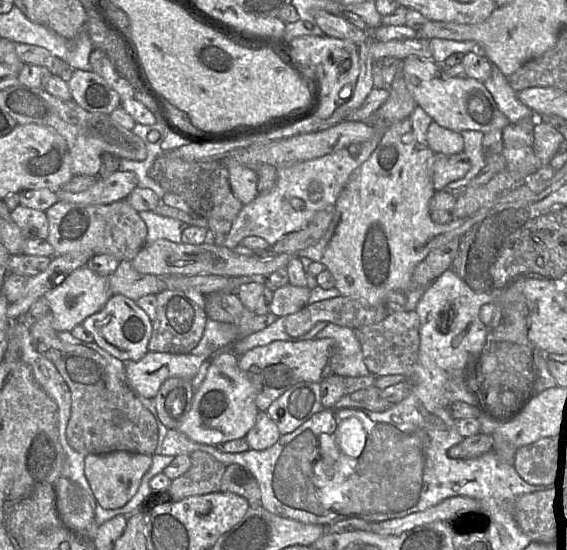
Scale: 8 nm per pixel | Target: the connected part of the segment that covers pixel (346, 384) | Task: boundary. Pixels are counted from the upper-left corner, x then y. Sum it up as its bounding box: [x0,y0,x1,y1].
[321,374,376,409]

